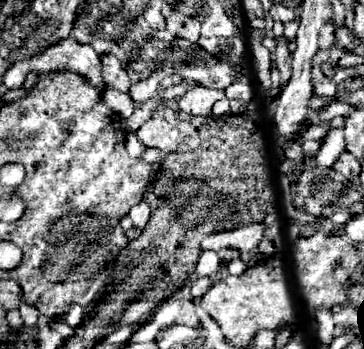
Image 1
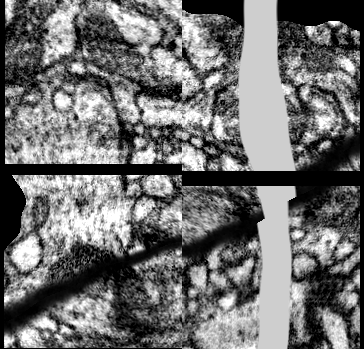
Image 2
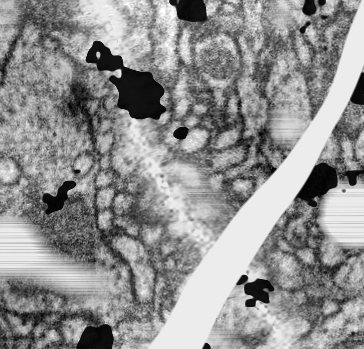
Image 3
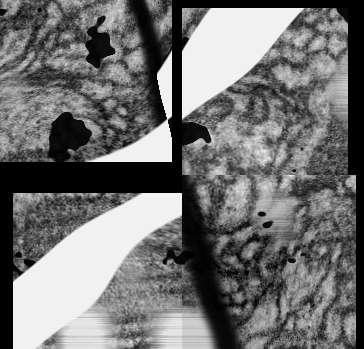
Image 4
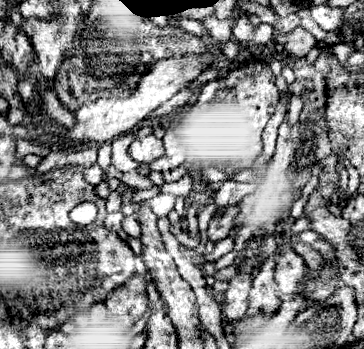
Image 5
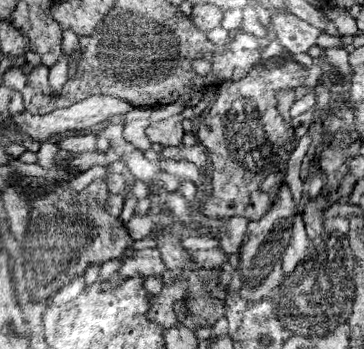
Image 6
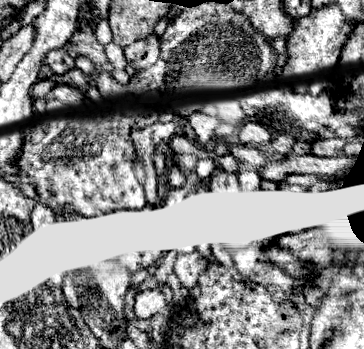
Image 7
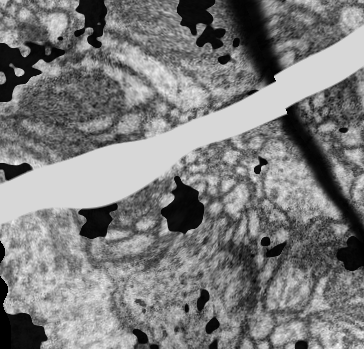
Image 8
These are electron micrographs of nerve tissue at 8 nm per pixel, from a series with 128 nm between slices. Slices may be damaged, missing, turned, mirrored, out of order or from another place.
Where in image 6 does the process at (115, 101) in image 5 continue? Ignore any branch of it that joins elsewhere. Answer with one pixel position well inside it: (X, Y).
(95, 110)

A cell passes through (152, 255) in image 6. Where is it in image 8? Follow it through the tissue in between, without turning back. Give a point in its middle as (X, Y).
(234, 201)

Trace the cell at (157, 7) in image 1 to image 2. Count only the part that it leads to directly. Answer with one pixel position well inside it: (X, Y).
(171, 73)

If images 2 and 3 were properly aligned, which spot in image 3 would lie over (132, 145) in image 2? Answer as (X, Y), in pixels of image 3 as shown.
(93, 120)

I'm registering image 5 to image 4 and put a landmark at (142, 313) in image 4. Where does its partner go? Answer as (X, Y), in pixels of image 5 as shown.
(70, 296)

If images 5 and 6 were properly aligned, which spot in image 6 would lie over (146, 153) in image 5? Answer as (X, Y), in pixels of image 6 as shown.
(168, 134)

